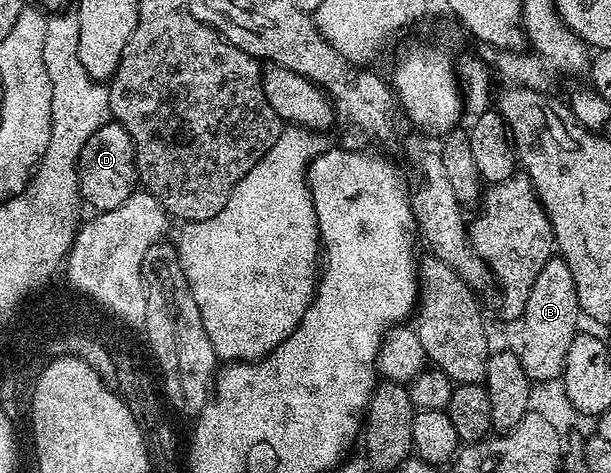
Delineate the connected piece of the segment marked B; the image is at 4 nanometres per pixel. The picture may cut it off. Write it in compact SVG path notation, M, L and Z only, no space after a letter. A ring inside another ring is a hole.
M551 258L540 270L532 290L528 293L528 306L524 306L520 317L522 333L518 336L516 351L524 374L535 384L546 380L557 380L564 370L568 358L568 346L572 346L574 337L580 331L580 313L576 298L576 282L572 282L572 270L561 258Z

